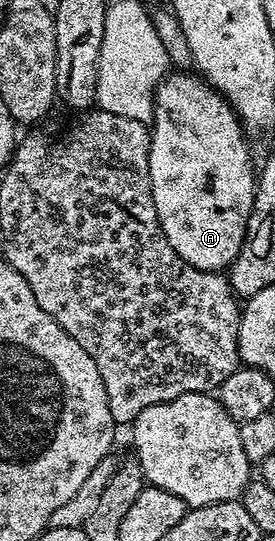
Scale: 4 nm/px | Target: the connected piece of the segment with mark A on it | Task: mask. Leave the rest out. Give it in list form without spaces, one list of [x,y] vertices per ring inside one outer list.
[[[193,73],[166,74],[157,87],[153,105],[149,137],[149,180],[163,233],[167,241],[171,241],[175,253],[179,253],[179,257],[183,257],[183,261],[192,267],[201,271],[224,272],[243,245],[246,213],[253,209],[255,167],[249,164],[246,132],[229,104],[204,78]]]

